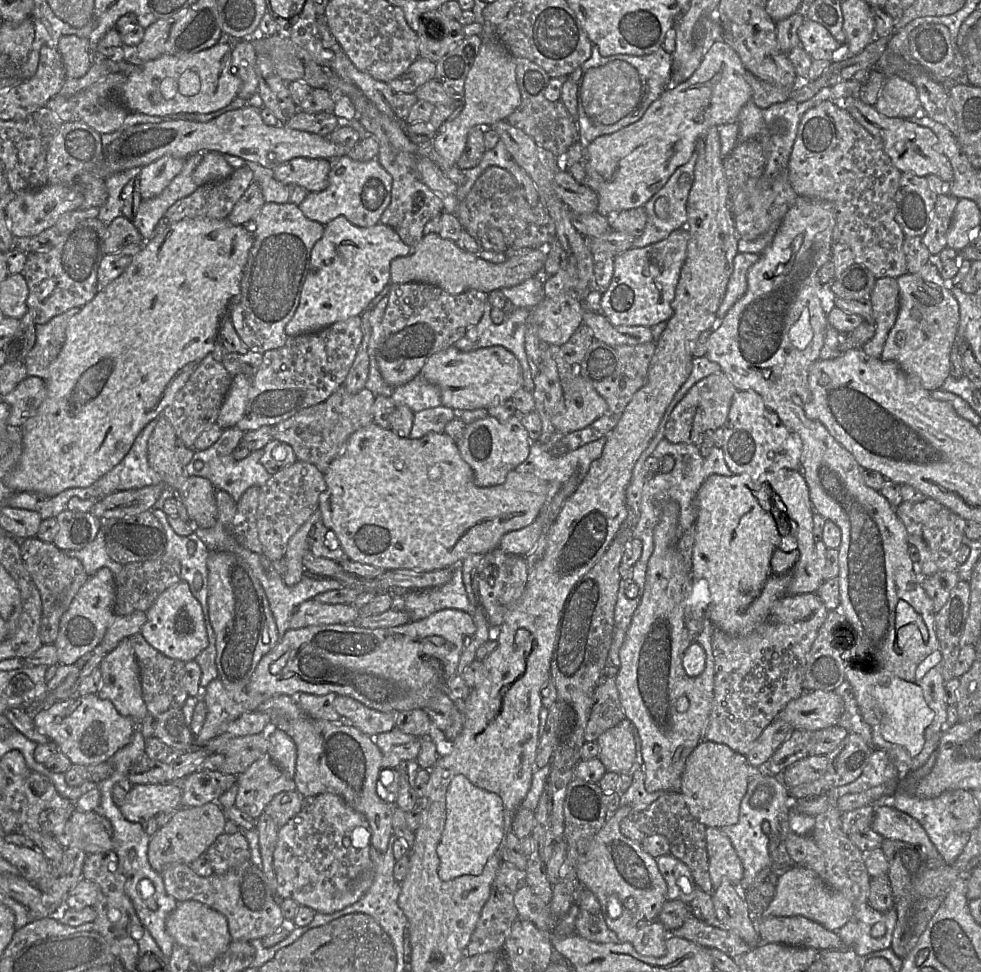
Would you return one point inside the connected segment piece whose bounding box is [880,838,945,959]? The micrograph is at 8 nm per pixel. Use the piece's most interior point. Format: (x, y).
(905, 860)

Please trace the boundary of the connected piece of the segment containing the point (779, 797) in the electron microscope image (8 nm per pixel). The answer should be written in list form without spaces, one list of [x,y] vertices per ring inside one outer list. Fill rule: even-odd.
[[[751,767],[747,793],[741,801],[738,822],[720,828],[731,840],[742,862],[743,878],[739,883],[741,890],[751,886],[756,875],[766,867],[780,874],[795,864],[786,850],[787,835],[792,831],[800,836],[811,836],[816,823],[815,817],[805,815],[794,807],[795,801],[798,800],[791,799],[789,789],[778,777],[764,768]],[[758,786],[767,786],[771,793],[769,802],[763,807],[753,807],[750,804],[750,797]]]

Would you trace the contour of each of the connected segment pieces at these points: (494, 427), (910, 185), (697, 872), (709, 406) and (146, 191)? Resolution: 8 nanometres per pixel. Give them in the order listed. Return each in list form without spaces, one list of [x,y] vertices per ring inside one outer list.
[[[515,414],[505,421],[488,415],[467,424],[459,450],[462,458],[474,471],[477,486],[490,487],[502,484],[507,474],[523,463],[530,453],[531,440],[527,429],[521,422],[521,416]]]
[[[901,173],[895,194],[895,219],[905,237],[923,236],[929,226],[937,197],[926,177]]]
[[[666,792],[655,800],[647,809],[629,815],[638,828],[646,835],[660,834],[670,844],[670,854],[683,861],[690,869],[698,886],[712,894],[713,885],[709,873],[706,826],[696,820],[680,792]]]
[[[720,371],[694,384],[673,409],[665,427],[665,437],[671,443],[696,444],[701,433],[716,430],[726,425],[735,388],[730,377]]]
[[[163,156],[141,168],[139,190],[143,199],[151,199],[159,194],[181,172],[186,159]]]

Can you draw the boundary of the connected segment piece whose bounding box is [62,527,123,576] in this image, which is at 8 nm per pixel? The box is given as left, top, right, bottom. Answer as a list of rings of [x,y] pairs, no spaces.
[[[99,530],[96,538],[87,546],[79,550],[62,550],[68,556],[77,558],[83,565],[88,576],[94,575],[100,568],[107,567],[116,576],[123,565],[113,561],[108,553],[105,543],[104,530]]]

